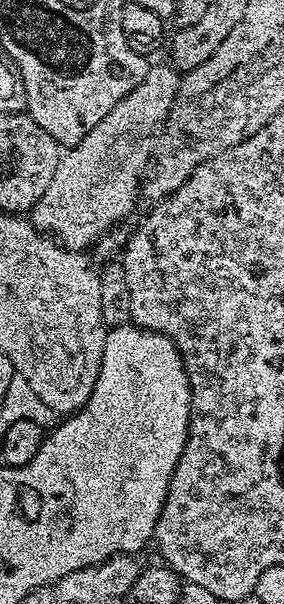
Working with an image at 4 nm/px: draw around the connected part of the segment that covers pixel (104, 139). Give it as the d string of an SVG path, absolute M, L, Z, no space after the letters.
M153 64L146 79L120 101L119 107L61 156L50 187L30 210L30 220L41 233L59 239L70 251L84 251L91 241L91 245L99 242L109 232L107 229L131 215L140 193L140 180L145 180L150 165L148 140L156 128L157 132L167 122L181 80L171 64Z

